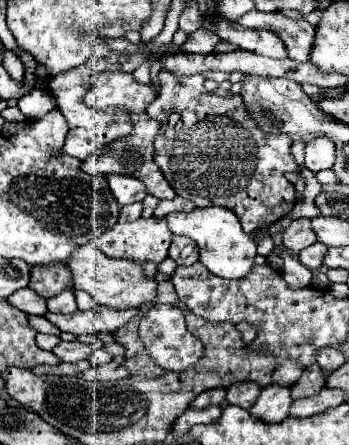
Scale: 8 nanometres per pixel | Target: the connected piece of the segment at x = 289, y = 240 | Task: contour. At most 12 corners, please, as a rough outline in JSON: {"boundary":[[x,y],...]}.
{"boundary":[[310,218],[292,220],[282,234],[290,254],[316,242]]}

